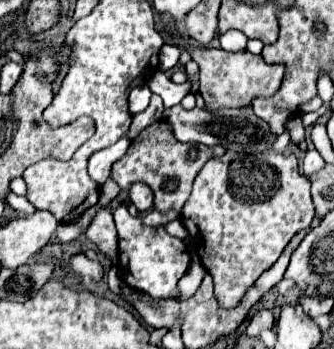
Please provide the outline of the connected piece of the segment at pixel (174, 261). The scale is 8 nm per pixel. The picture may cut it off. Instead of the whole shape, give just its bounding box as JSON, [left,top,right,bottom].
[113,205,191,299]

